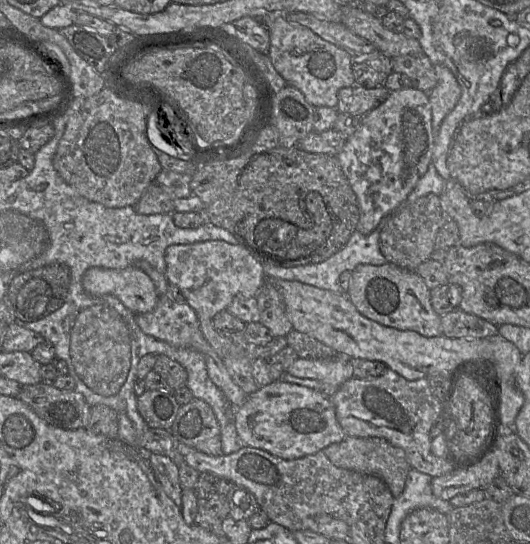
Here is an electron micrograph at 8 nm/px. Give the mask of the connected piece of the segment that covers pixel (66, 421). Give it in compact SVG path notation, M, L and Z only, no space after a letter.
M50 383L22 386L17 395L41 419L48 424L74 430L85 428L90 417L89 404L84 396L73 390L60 390Z

